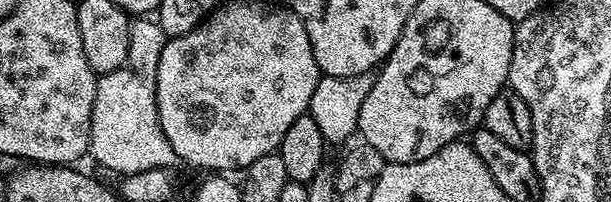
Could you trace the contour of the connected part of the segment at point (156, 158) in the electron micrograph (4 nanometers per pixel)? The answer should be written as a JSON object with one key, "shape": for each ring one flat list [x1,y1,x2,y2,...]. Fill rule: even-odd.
{"shape":[[136,18,130,26,130,50,126,62,118,70,99,77,92,111,92,139,90,156,102,166,127,174,145,172,151,168,171,169,177,157,162,134,156,105,156,67,162,46,169,40,159,19]]}

